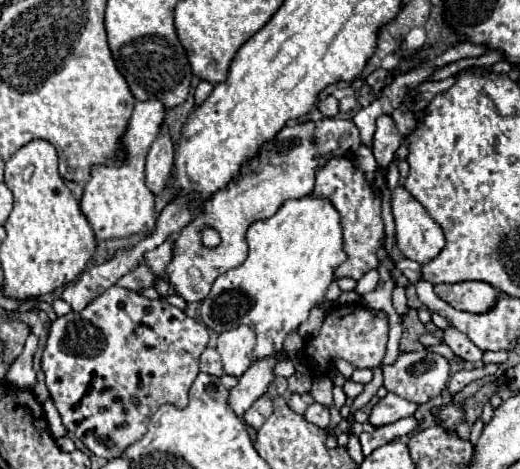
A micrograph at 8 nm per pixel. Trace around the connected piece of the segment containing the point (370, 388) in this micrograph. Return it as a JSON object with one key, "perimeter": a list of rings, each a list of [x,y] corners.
{"perimeter":[[[373,369],[373,381],[369,381],[367,385],[365,385],[365,389],[363,389],[363,393],[357,397],[357,399],[353,399],[353,405],[350,407],[351,414],[354,414],[357,409],[361,409],[365,403],[369,403],[369,399],[375,395],[375,391],[381,387],[381,369]]]}

